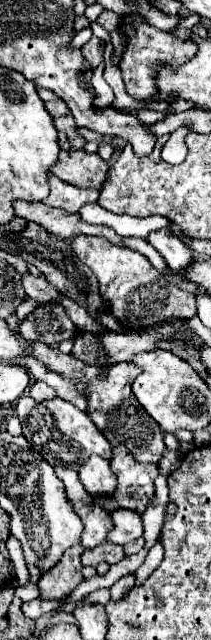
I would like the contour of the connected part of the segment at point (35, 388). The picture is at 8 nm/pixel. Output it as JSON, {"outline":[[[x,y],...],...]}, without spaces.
{"outline":[[[34,381],[34,383],[30,385],[30,397],[34,397],[36,401],[46,401],[46,399],[56,397],[56,391],[54,391],[52,387],[48,387],[46,383]]]}

